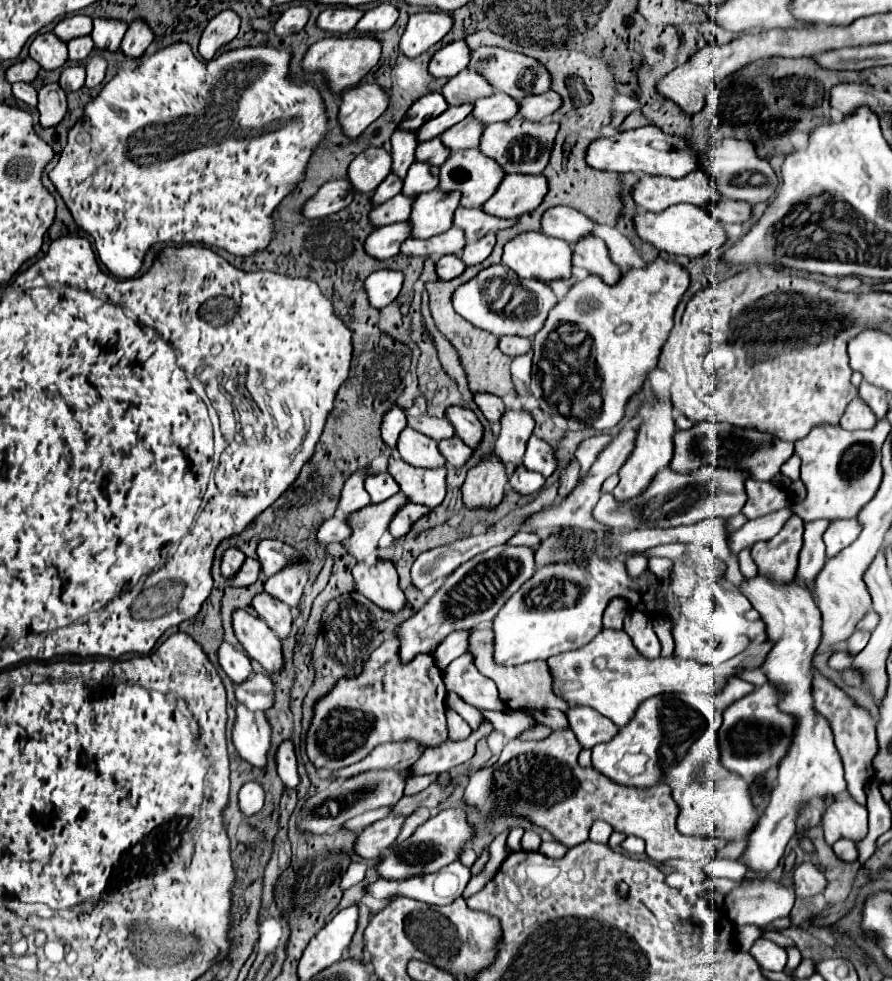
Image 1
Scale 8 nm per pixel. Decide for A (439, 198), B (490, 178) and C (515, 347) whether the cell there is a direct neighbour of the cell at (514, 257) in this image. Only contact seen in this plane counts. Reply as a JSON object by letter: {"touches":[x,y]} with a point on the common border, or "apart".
{"A":"apart","B":"apart","C":"apart"}

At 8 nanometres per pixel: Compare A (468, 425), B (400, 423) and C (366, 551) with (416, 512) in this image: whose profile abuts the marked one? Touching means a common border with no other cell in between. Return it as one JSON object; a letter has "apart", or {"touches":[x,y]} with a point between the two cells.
{"A":"apart","B":"apart","C":{"touches":[394,513]}}

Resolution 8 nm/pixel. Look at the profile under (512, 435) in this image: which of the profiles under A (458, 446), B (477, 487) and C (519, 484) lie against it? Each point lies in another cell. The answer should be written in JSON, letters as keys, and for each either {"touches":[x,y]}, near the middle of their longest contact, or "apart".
{"A":"apart","B":{"touches":[501,463]},"C":{"touches":[515,470]}}

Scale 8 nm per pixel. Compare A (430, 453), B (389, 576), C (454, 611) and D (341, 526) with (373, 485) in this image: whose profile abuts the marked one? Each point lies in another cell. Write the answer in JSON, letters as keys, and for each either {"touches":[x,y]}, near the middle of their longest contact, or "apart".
{"A":"apart","B":"apart","C":"apart","D":"apart"}

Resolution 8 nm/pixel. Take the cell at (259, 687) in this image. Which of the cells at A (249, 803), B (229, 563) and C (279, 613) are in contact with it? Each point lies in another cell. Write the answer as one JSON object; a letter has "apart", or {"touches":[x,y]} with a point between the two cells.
{"A":"apart","B":"apart","C":"apart"}

